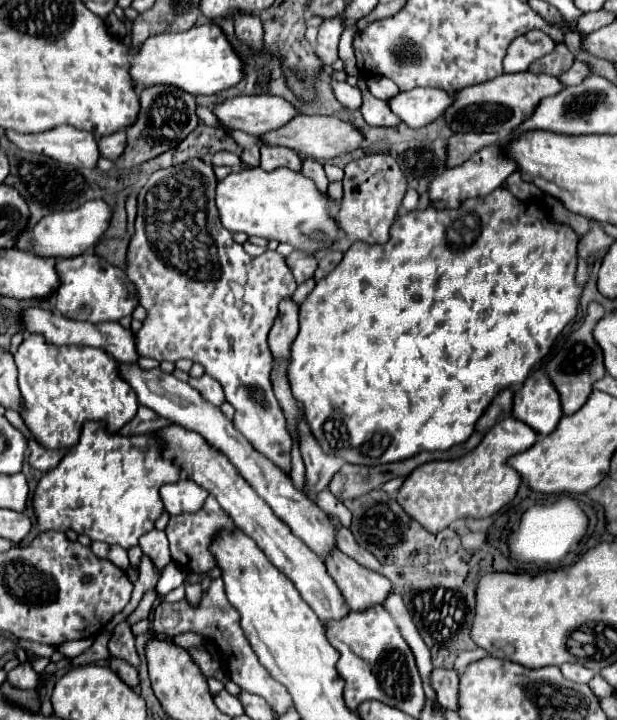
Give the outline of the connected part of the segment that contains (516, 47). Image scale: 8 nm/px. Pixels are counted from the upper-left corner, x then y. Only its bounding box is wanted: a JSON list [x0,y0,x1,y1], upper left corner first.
[504,31,554,73]

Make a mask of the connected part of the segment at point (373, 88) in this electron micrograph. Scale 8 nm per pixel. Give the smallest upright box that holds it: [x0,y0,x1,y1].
[366,77,398,99]

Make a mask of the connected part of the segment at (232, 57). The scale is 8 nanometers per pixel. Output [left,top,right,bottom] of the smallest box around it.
[130,23,244,95]

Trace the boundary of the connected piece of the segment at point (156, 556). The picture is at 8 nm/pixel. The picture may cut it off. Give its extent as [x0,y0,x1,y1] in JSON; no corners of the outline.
[140,529,172,571]

